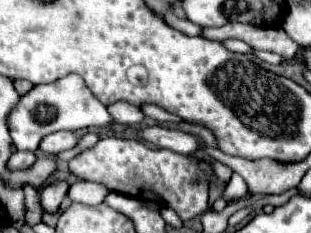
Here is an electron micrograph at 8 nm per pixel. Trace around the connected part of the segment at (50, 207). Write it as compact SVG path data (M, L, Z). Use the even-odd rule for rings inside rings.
M55 180L55 182L47 184L41 192L41 206L47 212L57 212L57 208L63 202L67 190L69 190L69 184L65 180Z

